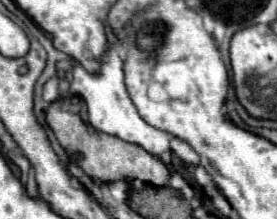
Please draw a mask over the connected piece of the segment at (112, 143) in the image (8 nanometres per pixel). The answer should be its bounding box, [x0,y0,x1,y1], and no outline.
[46,99,170,187]

